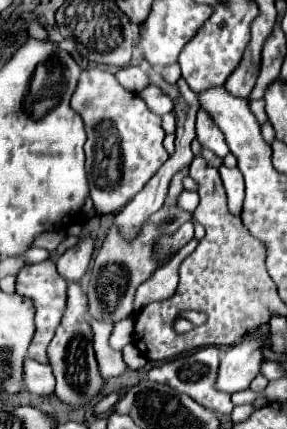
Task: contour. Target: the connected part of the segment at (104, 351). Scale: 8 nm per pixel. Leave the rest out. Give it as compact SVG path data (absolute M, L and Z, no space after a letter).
M91 321L91 327L93 327L93 333L95 333L95 339L93 339L93 345L95 345L95 355L97 355L97 365L99 365L99 373L103 379L109 379L109 377L119 377L121 373L125 373L129 367L127 363L123 361L123 355L113 351L109 347L109 335L111 335L111 325L109 323L95 323Z

